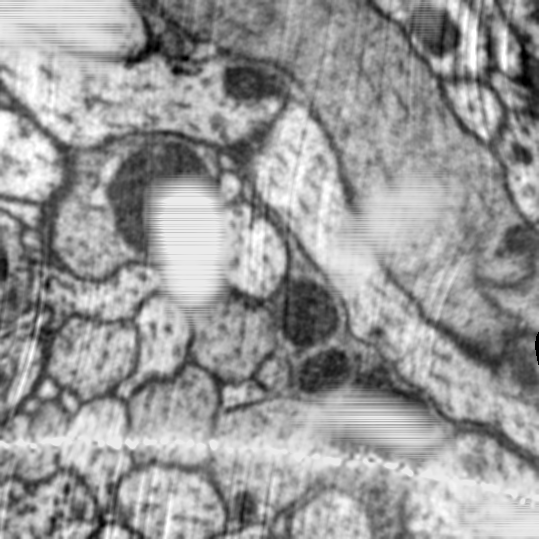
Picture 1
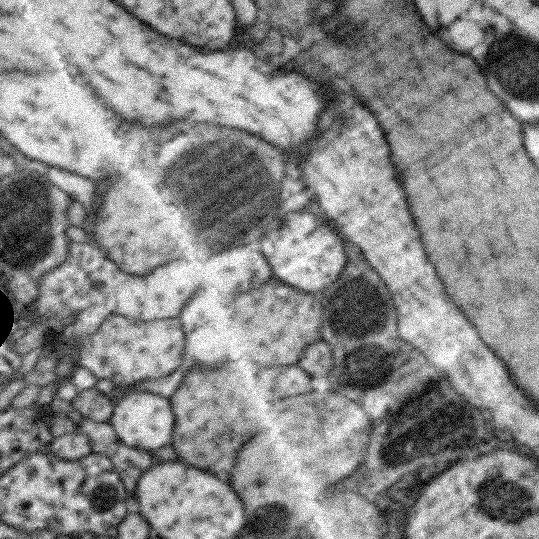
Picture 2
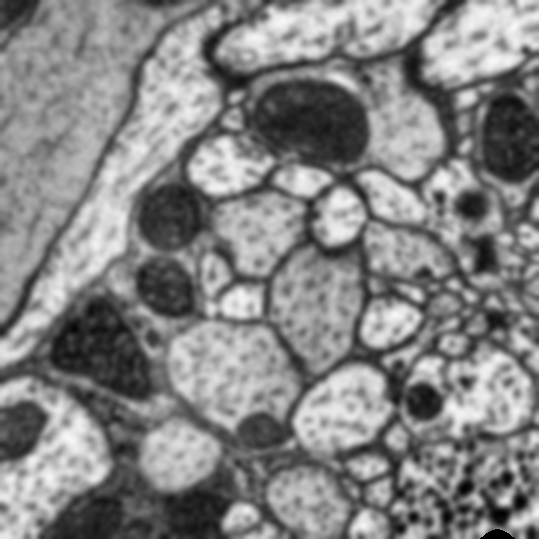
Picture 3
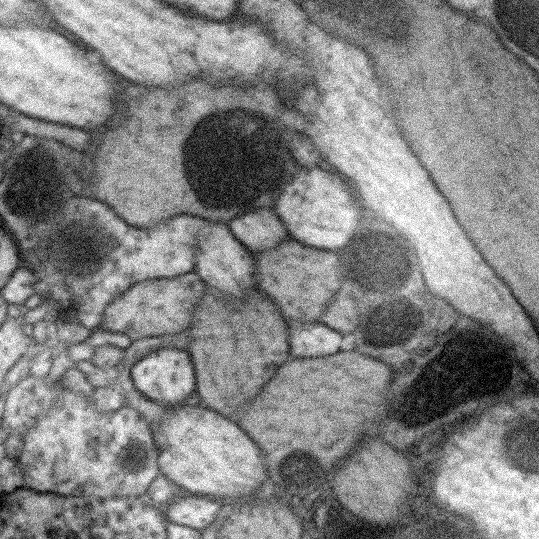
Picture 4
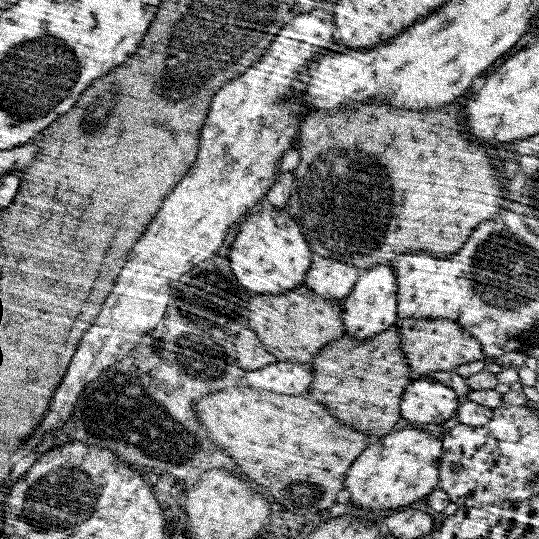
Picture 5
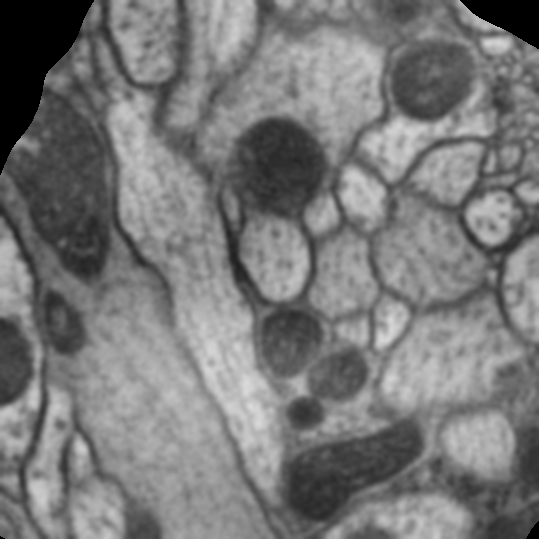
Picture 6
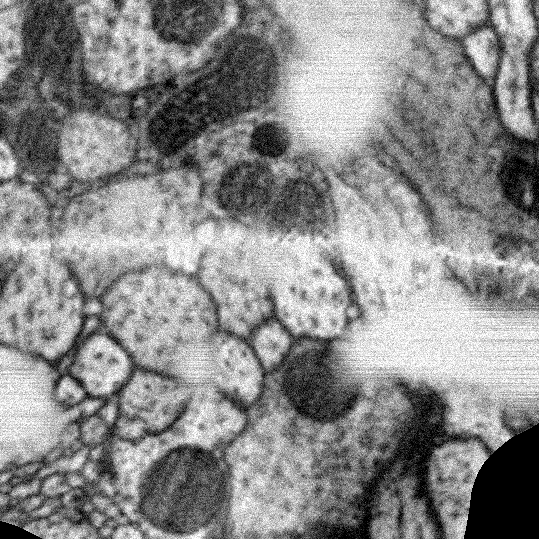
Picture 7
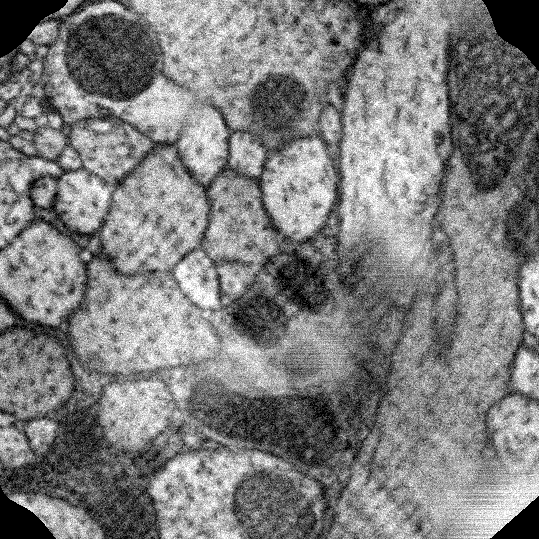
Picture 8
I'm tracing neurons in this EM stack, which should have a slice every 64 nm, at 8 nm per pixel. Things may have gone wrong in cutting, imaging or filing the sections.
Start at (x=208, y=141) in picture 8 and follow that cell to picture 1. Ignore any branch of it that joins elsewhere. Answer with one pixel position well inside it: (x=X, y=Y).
(x=164, y=333)

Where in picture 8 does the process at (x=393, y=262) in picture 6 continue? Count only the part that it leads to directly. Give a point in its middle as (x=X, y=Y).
(x=158, y=212)

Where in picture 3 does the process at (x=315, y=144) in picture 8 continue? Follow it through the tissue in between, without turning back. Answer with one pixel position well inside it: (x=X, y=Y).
(x=229, y=164)

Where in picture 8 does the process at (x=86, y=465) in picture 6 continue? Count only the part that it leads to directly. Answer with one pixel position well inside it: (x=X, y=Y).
(x=530, y=375)

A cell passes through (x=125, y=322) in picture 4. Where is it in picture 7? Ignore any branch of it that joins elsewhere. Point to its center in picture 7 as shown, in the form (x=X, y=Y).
(x=148, y=404)

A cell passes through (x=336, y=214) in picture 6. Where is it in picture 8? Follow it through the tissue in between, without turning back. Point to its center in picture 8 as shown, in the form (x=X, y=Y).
(x=246, y=157)

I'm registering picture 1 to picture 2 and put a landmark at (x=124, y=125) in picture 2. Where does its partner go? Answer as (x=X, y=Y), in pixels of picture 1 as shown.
(x=62, y=151)

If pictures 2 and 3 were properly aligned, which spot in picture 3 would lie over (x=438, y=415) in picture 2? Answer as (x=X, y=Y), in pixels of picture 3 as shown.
(x=91, y=340)

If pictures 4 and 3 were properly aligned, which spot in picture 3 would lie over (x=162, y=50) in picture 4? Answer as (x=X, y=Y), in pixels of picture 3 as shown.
(x=371, y=20)

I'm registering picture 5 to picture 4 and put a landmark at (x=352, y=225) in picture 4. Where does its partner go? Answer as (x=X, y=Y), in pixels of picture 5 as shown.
(x=231, y=267)

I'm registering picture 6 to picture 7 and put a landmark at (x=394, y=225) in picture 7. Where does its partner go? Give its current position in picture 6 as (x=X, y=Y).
(x=197, y=311)

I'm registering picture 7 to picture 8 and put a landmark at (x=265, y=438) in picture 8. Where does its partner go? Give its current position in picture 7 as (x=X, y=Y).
(x=208, y=80)

